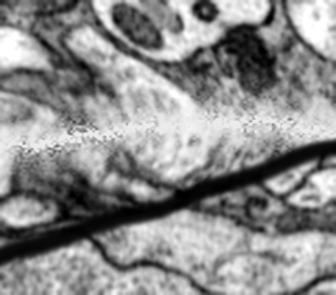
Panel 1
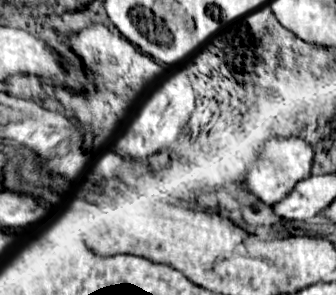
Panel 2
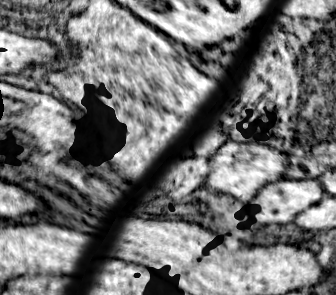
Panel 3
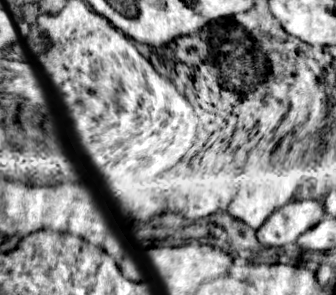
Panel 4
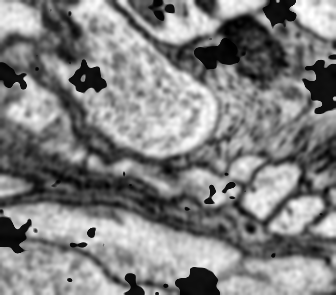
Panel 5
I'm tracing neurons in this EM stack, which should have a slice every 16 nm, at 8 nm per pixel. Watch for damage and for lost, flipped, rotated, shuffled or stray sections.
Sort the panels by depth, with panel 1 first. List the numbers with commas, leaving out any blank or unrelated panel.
1, 2, 5, 4, 3

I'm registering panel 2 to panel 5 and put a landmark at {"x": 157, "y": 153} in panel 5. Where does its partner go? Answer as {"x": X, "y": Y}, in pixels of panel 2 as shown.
{"x": 138, "y": 150}

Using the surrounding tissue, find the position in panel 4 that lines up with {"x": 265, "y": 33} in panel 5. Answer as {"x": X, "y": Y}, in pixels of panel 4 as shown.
{"x": 250, "y": 38}

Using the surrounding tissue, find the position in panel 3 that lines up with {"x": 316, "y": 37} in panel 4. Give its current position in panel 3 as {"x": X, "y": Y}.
{"x": 295, "y": 10}

